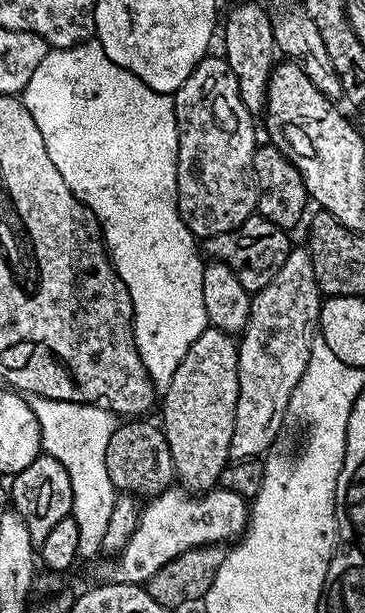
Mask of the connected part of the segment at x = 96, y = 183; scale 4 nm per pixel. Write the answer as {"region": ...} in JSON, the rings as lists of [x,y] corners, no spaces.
{"region":[[[92,38],[82,44],[74,44],[71,48],[51,48],[45,54],[41,66],[33,70],[33,78],[23,87],[21,99],[29,114],[33,114],[33,122],[37,122],[37,130],[41,130],[41,138],[45,138],[45,150],[49,150],[49,158],[53,158],[53,166],[61,178],[65,178],[65,186],[74,194],[96,218],[103,230],[103,241],[107,243],[107,253],[111,256],[111,264],[117,270],[121,282],[129,290],[129,298],[133,302],[133,322],[135,323],[135,341],[141,354],[141,362],[149,374],[156,389],[166,390],[169,382],[173,382],[173,374],[177,374],[177,366],[181,366],[181,358],[189,354],[189,346],[201,338],[201,334],[209,327],[205,314],[205,298],[201,298],[201,282],[203,281],[204,257],[195,253],[197,238],[185,226],[179,213],[179,187],[177,186],[177,162],[179,161],[179,127],[175,117],[175,101],[166,92],[154,92],[141,78],[137,78],[127,68],[117,66],[109,54]]]}

